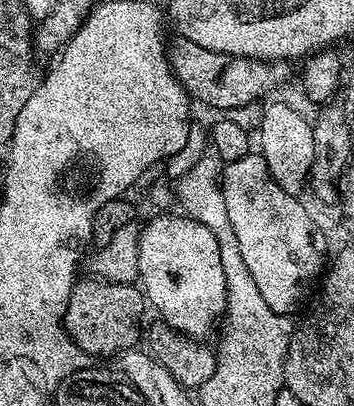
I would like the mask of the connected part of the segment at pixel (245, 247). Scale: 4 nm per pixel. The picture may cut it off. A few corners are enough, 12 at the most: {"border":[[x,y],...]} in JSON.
{"border":[[249,152],[221,169],[242,260],[274,312],[323,273],[326,238]]}

